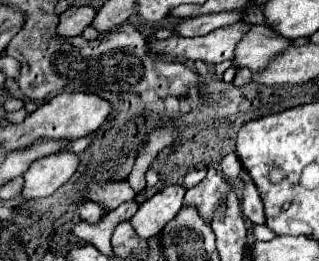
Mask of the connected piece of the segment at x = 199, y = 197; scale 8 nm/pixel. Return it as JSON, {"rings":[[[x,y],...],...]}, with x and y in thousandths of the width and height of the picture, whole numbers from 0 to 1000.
{"rings":[[[655,632],[649,678],[624,709],[586,724],[586,739],[580,739],[580,785],[618,785],[630,831],[661,854],[668,816],[680,801],[699,801],[699,785],[687,778],[687,762],[699,755],[699,739],[712,739],[712,724],[718,724],[718,701],[699,693],[680,670],[680,655],[674,655],[668,632]]]}

